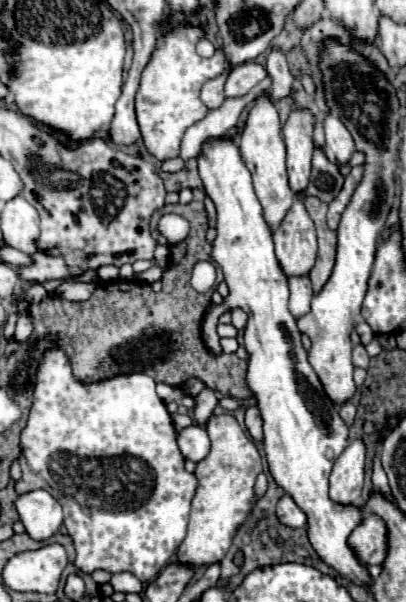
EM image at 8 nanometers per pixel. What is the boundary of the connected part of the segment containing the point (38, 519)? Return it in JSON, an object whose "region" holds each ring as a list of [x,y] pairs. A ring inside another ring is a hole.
{"region":[[[40,488],[18,494],[16,510],[34,540],[46,540],[62,526],[62,506],[48,490]]]}

